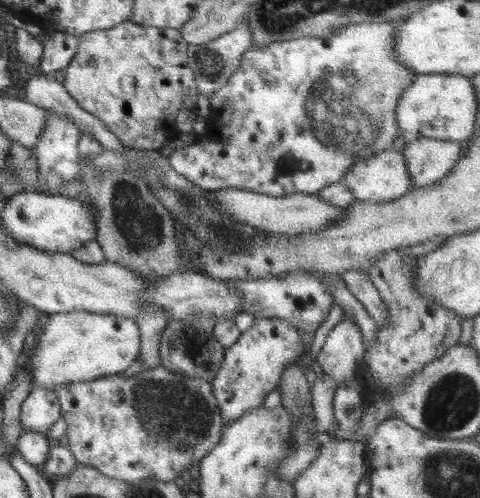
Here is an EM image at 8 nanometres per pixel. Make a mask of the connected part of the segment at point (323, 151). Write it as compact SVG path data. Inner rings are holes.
M401 22L392 23L359 23L339 29L328 38L306 37L292 41L274 41L260 48L248 49L242 57L240 66L232 73L228 82L221 89L209 96L211 109L204 129L188 147L173 151L169 155L170 167L178 174L184 175L192 184L205 190L242 189L254 191L271 197L285 197L294 193L318 193L325 186L333 185L344 177L344 174L356 166L357 162L371 157L377 152L392 148L394 140L400 136L395 108L401 94L408 88L417 75L411 68L397 61L394 45L396 30Z

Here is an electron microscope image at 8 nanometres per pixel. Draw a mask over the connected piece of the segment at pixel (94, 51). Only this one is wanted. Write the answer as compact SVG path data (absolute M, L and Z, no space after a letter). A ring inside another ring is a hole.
M122 22L110 28L109 30L96 30L90 33L85 33L77 37L78 39L78 50L74 55L74 58L70 61L64 71L66 72L64 77L64 88L68 91L68 94L86 111L98 118L99 121L103 122L103 125L112 134L118 137L118 140L128 148L144 149L144 150L156 150L159 151L170 141L178 137L179 130L176 127L176 116L178 110L192 110L195 111L197 106L198 92L197 84L195 83L195 76L193 70L188 65L187 58L187 46L189 45L180 35L178 29L160 29L157 27L144 27L143 25L134 22Z

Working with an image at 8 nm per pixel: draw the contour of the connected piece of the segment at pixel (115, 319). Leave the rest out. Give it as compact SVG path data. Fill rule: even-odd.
M76 309L72 312L61 314L49 314L46 326L39 332L35 346L37 346L29 356L29 359L22 361L22 354L19 358L18 371L22 371L24 363L32 367L32 377L34 377L34 387L42 386L48 391L60 389L60 386L70 385L70 383L100 379L109 375L122 374L138 356L140 348L140 329L138 323L132 318L124 318L115 314L94 314L85 309Z

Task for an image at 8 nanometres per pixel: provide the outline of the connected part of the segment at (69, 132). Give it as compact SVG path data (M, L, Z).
M46 110L45 125L40 138L35 144L35 157L39 170L39 182L37 182L36 192L44 194L59 194L59 188L73 178L80 176L82 153L78 148L78 141L81 137L76 123L66 115L60 116L58 113Z

